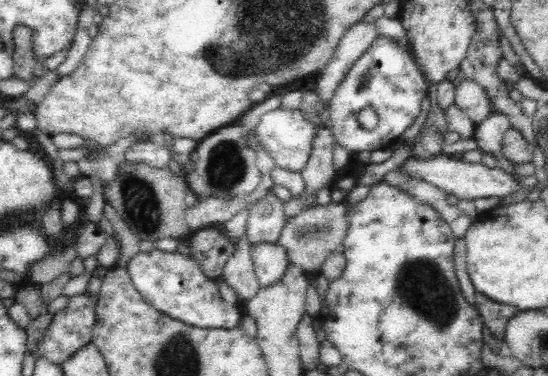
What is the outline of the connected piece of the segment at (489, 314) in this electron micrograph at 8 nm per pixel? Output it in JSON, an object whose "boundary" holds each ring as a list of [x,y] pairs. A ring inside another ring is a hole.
{"boundary":[[[475,290],[474,304],[478,308],[486,328],[489,332],[504,340],[505,326],[507,322],[520,310],[512,304],[501,304],[487,298],[482,292]]]}

